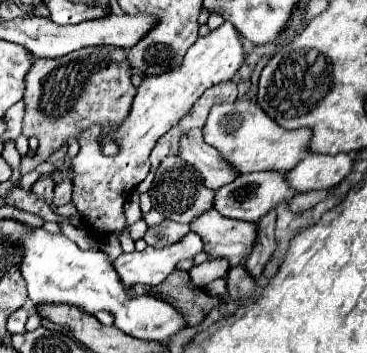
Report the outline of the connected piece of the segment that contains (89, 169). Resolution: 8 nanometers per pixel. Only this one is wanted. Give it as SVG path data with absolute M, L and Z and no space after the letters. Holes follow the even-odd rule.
M222 23L218 29L210 31L206 37L200 37L184 55L184 61L172 69L170 73L160 73L156 77L144 77L136 97L132 101L132 109L128 113L128 117L120 123L120 127L116 127L114 131L104 131L100 129L100 125L92 125L92 129L86 129L84 133L80 133L78 143L80 143L80 151L76 157L72 157L72 173L74 173L74 193L72 193L72 203L74 207L82 213L82 223L86 225L86 229L96 235L96 237L106 237L106 235L116 235L124 253L134 251L134 241L126 229L126 217L124 217L124 203L128 199L128 195L136 189L138 183L142 183L150 171L150 151L154 149L156 141L170 131L174 125L178 125L178 121L190 113L192 105L196 103L196 99L210 89L212 85L220 83L220 81L230 81L232 75L238 71L238 67L244 63L244 49L240 45L240 33L234 29L232 23ZM110 137L116 145L118 145L118 155L104 155L102 153L102 139Z

